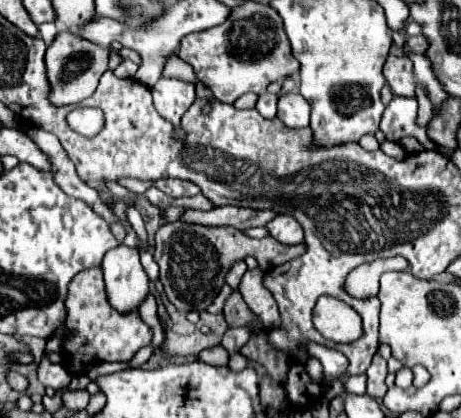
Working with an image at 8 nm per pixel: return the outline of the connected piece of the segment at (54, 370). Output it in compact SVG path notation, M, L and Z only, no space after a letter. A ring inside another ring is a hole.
M46 353L42 355L42 361L38 363L38 381L44 387L50 387L54 391L60 391L60 389L68 387L70 379L72 379L72 375L70 375L70 371L64 365L54 365L48 359Z

